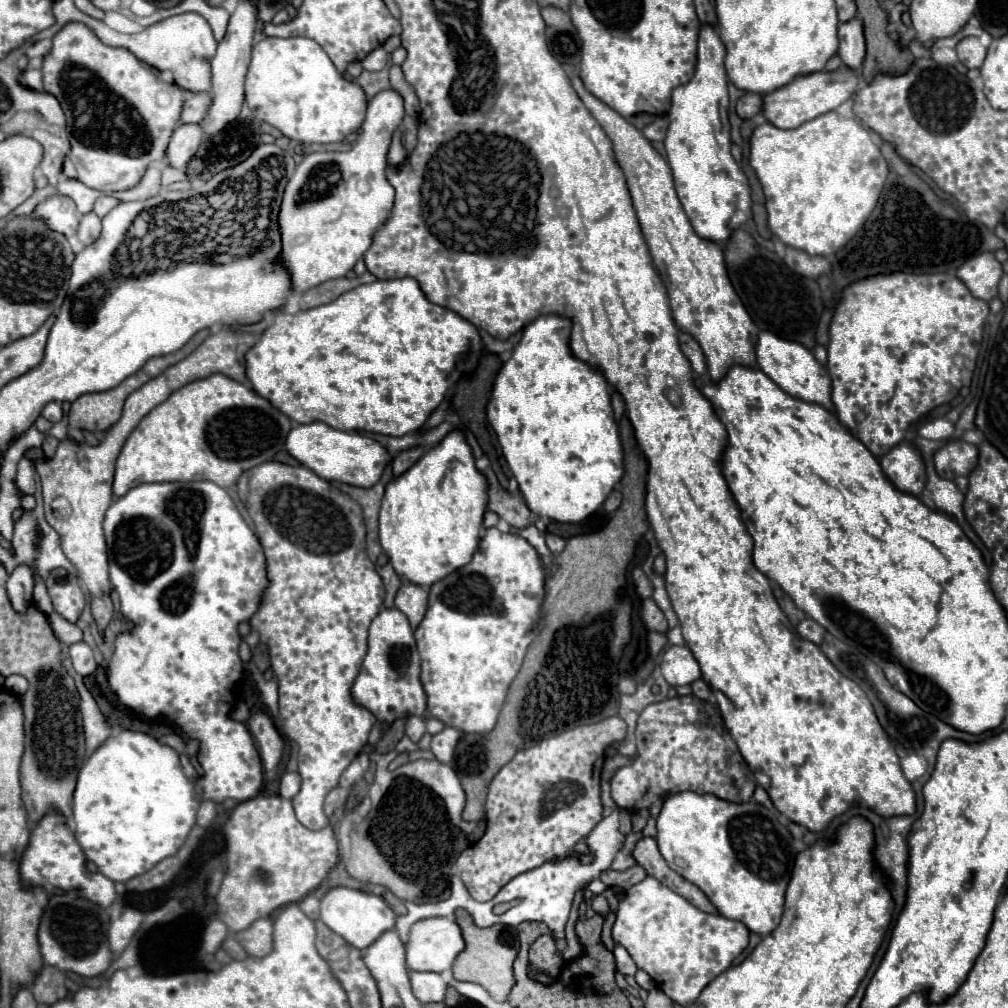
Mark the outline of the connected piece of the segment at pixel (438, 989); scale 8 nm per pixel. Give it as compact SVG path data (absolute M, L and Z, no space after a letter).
M410 972L412 992L422 1002L444 1002L446 996L446 982L440 974L434 972Z

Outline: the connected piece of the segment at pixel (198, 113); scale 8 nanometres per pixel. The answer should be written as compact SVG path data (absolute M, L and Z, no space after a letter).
M210 92L194 94L190 100L184 102L180 122L202 122L206 118L210 102L212 102L212 94Z

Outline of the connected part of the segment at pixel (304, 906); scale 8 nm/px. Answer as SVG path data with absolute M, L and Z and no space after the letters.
M312 894L310 896L306 896L304 900L300 900L300 910L308 916L308 918L312 918L312 920L318 920L318 912L320 912L320 900L318 898L314 898Z

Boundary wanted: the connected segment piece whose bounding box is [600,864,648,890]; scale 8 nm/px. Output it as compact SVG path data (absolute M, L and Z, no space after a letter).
M632 866L624 872L614 872L614 870L608 870L604 872L604 876L600 876L600 880L606 884L606 886L620 886L624 890L628 890L632 884L638 884L640 880L644 880L648 874L642 866Z

